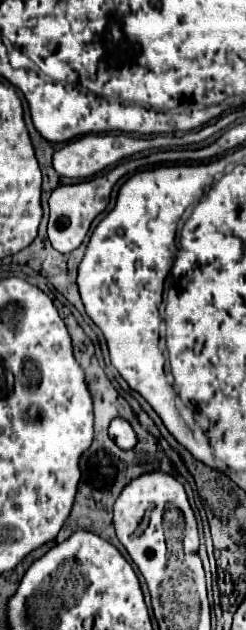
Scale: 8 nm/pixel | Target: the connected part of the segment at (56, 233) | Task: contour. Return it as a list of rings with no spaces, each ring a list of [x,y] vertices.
[[[129,159],[121,165],[117,165],[113,171],[101,175],[101,177],[95,177],[95,179],[89,179],[89,181],[83,181],[83,183],[77,183],[77,185],[61,185],[57,187],[51,197],[49,197],[49,241],[51,245],[59,251],[59,253],[71,253],[73,249],[77,249],[89,227],[91,227],[91,221],[105,211],[107,203],[109,203],[109,195],[111,195],[111,189],[113,185],[123,177],[127,175],[131,169],[135,171],[137,167],[141,167],[143,163],[147,163],[149,159]]]

